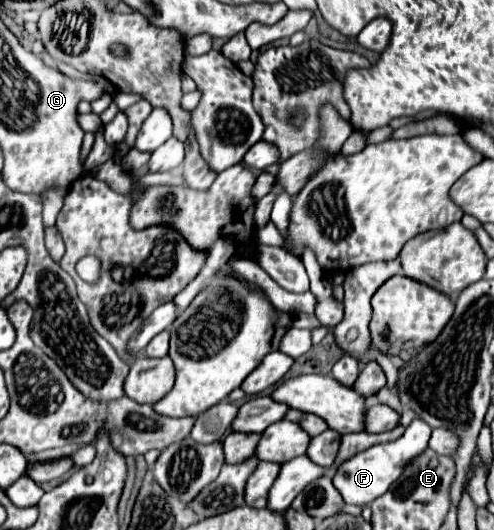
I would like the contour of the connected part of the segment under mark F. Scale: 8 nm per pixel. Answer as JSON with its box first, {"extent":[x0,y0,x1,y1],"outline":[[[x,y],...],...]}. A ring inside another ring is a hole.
{"extent":[333,418,431,506],"outline":[[[419,418],[413,420],[401,438],[393,440],[393,442],[387,442],[387,444],[375,444],[359,454],[355,454],[353,458],[349,458],[345,464],[339,466],[335,478],[333,478],[333,484],[335,488],[341,492],[343,500],[347,504],[355,504],[355,506],[369,506],[375,498],[383,496],[393,482],[399,480],[401,472],[405,470],[405,464],[419,456],[421,452],[425,452],[427,448],[427,442],[429,442],[429,436],[431,436],[431,428],[429,424],[421,422]]]}

